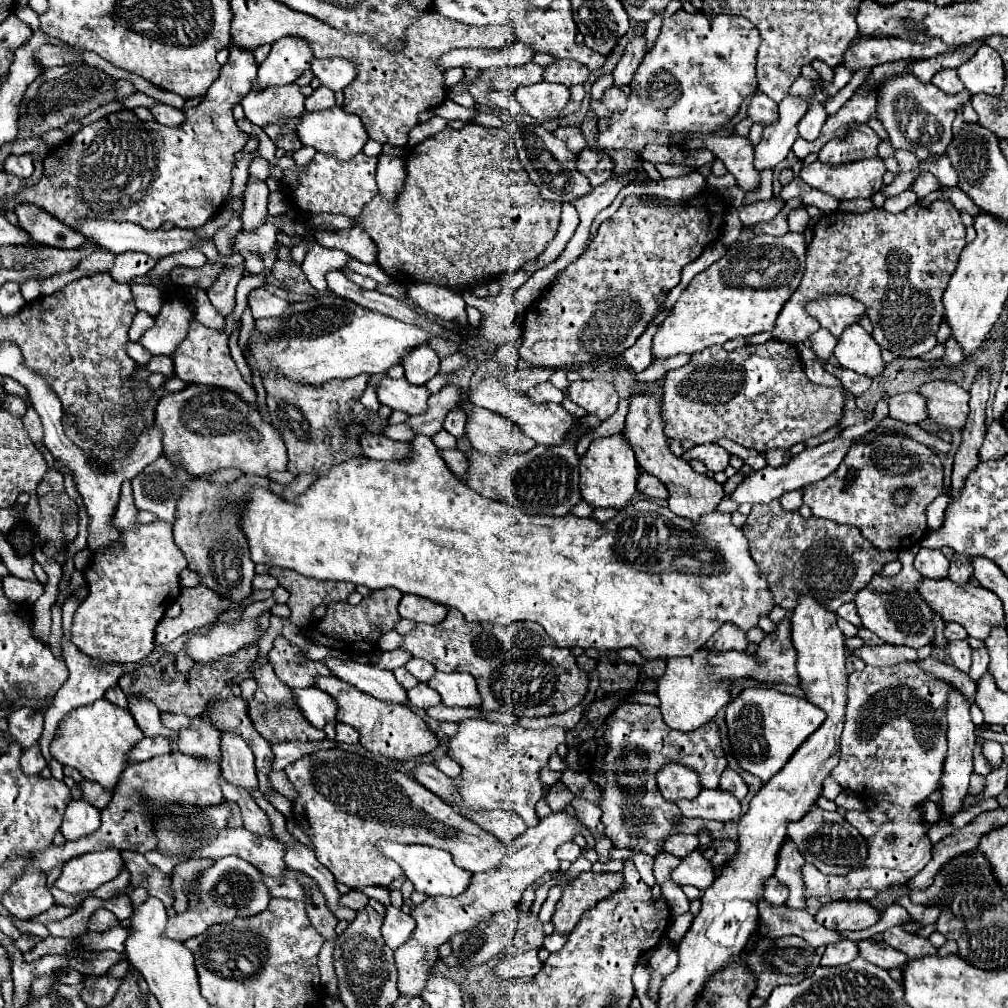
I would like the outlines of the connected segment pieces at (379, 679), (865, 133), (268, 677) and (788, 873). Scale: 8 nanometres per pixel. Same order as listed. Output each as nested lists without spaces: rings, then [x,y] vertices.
[[[327,657],[325,663],[335,673],[335,677],[355,685],[357,689],[361,689],[367,695],[371,695],[379,701],[409,705],[407,691],[397,683],[397,679],[391,671],[379,669],[375,665],[361,665],[351,659],[341,661],[341,659]]]
[[[863,125],[863,129],[855,129],[847,141],[829,141],[821,151],[819,151],[819,161],[837,167],[837,165],[847,165],[859,159],[867,157],[877,157],[877,145],[881,143],[879,135]]]
[[[263,663],[259,669],[253,671],[255,679],[257,679],[257,691],[255,695],[247,701],[249,705],[249,719],[253,721],[253,727],[265,737],[269,739],[269,743],[283,743],[283,741],[323,741],[325,733],[321,729],[315,729],[301,713],[301,709],[297,707],[297,701],[293,697],[293,691],[289,685],[283,685],[283,681],[279,681],[279,677],[275,675],[275,669],[271,663]]]
[[[787,837],[785,843],[781,845],[779,853],[777,853],[777,867],[775,867],[775,877],[789,887],[789,899],[787,899],[787,907],[791,909],[805,909],[805,901],[803,901],[803,879],[801,879],[801,865],[805,863],[799,849],[795,849],[795,845],[791,845],[791,839]]]

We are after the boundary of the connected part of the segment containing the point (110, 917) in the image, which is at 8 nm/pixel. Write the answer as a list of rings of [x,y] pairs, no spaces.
[[[97,909],[91,917],[89,917],[89,929],[91,931],[105,931],[105,929],[111,929],[111,927],[115,927],[116,925],[121,925],[123,927],[129,927],[131,920],[128,918],[122,922],[117,921],[117,917],[111,913],[111,911],[107,911],[107,909]]]

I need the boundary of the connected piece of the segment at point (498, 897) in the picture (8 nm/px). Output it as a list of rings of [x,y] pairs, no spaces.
[[[567,811],[551,813],[549,817],[541,819],[539,825],[529,827],[523,833],[523,837],[511,843],[509,855],[503,859],[503,863],[497,869],[475,873],[465,893],[461,893],[459,897],[427,897],[423,903],[415,905],[411,911],[411,917],[415,919],[417,927],[413,929],[409,941],[405,941],[399,949],[395,949],[395,965],[399,971],[397,989],[405,995],[419,995],[427,983],[429,969],[439,959],[437,949],[443,943],[447,943],[453,935],[467,931],[481,921],[489,921],[495,913],[515,909],[521,901],[523,891],[529,885],[533,885],[545,873],[559,871],[559,859],[555,855],[555,849],[561,843],[573,841],[573,837],[583,827],[585,825],[573,813],[567,813]]]

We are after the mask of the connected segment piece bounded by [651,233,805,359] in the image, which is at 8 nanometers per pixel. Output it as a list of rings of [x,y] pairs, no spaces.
[[[787,233],[783,237],[757,235],[755,239],[741,243],[739,247],[727,251],[723,259],[719,259],[709,269],[699,273],[687,285],[687,289],[677,299],[673,313],[665,319],[665,323],[659,327],[659,331],[653,337],[653,347],[651,347],[653,355],[657,359],[669,359],[679,353],[693,355],[711,345],[723,345],[725,341],[735,337],[749,337],[755,333],[773,331],[779,309],[783,309],[785,301],[799,287],[803,273],[805,273],[805,235],[799,233]]]

